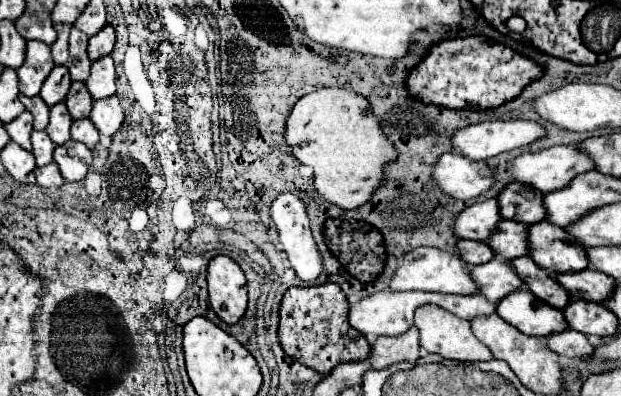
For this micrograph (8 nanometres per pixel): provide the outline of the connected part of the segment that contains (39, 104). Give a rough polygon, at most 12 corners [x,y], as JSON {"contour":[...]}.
{"contour":[[20,95],[34,113],[34,129],[46,129],[50,107],[36,97]]}

